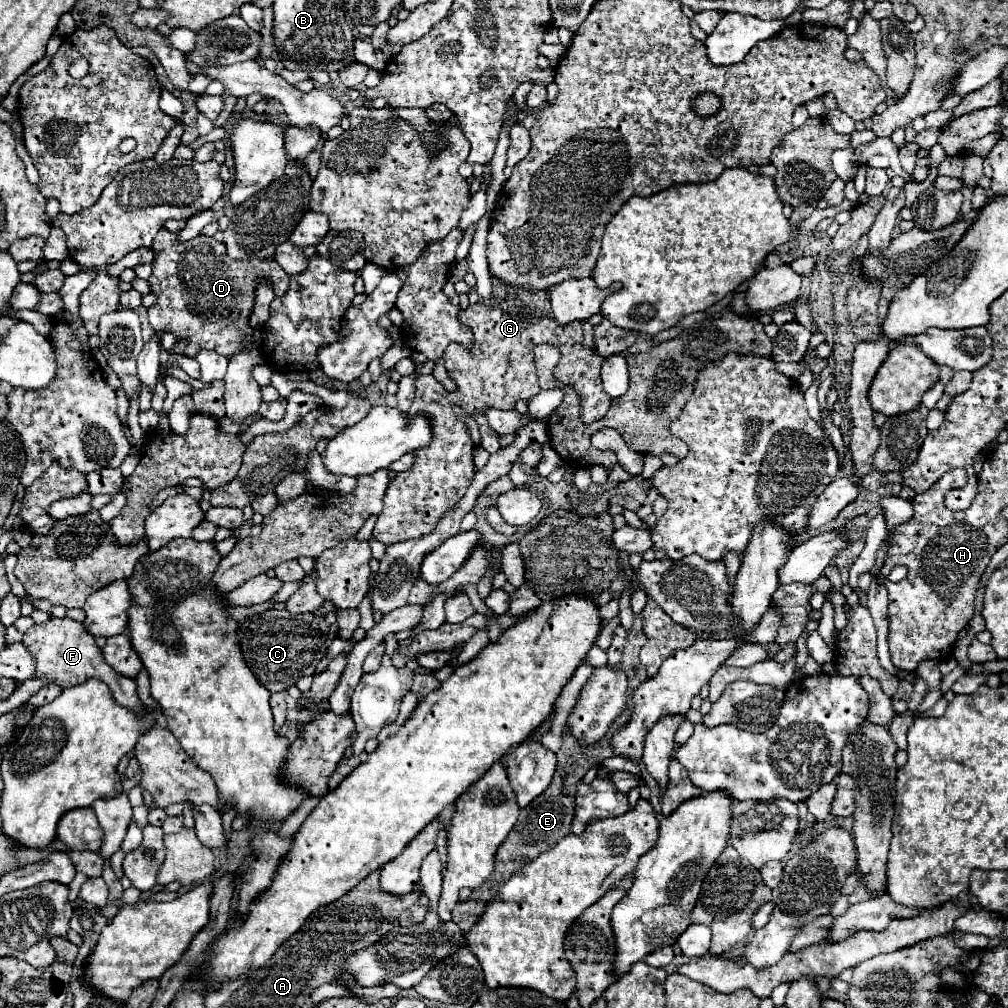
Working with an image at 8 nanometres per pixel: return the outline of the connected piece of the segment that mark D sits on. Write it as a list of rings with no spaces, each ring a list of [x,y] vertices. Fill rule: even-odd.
[[[162,229],[152,245],[154,251],[154,271],[150,281],[152,293],[158,297],[156,303],[148,309],[150,315],[150,325],[156,331],[168,331],[176,335],[176,341],[186,341],[186,349],[182,355],[186,357],[196,357],[200,349],[216,351],[222,355],[222,333],[236,333],[236,319],[248,319],[254,307],[254,279],[258,275],[270,275],[272,279],[273,290],[276,296],[283,296],[286,289],[290,287],[290,279],[284,273],[284,269],[274,261],[230,261],[226,257],[226,247],[218,243],[214,237],[198,235],[192,241],[178,243],[174,233],[168,233]]]

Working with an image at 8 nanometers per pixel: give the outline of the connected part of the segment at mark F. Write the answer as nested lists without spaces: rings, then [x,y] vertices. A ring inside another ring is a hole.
[[[50,617],[46,623],[40,623],[40,625],[34,623],[24,633],[22,643],[30,651],[30,655],[36,659],[36,671],[34,671],[36,679],[44,679],[48,683],[60,685],[62,689],[74,687],[78,683],[84,683],[86,679],[92,679],[92,677],[94,679],[102,679],[110,687],[114,699],[120,705],[124,705],[124,707],[128,707],[128,709],[132,709],[136,713],[140,713],[144,709],[142,703],[140,703],[140,699],[138,699],[138,693],[136,693],[136,681],[130,679],[130,677],[124,677],[124,675],[116,673],[104,661],[102,651],[96,645],[94,637],[90,633],[86,633],[86,629],[78,621],[68,619],[68,617],[62,617],[62,619]]]

